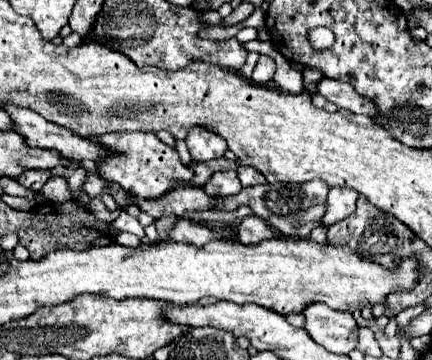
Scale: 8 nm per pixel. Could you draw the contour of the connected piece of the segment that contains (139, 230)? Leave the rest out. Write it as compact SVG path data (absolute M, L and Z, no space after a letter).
M121 209L118 218L113 221L113 226L119 231L130 232L139 238L145 237L144 228L141 226L137 218L129 216L126 209Z

